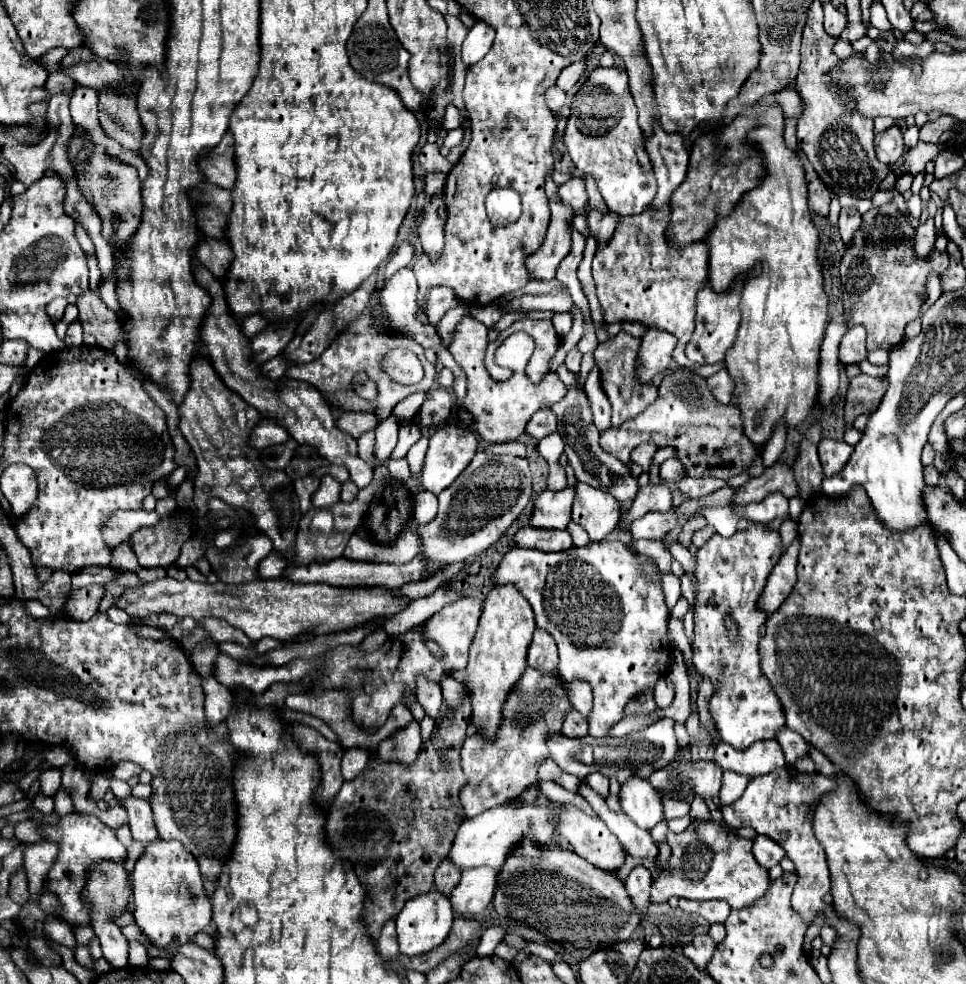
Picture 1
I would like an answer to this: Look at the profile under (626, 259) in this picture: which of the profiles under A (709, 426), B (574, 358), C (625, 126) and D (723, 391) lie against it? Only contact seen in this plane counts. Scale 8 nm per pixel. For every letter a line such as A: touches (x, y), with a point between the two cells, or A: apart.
A: touches (691, 369)
B: apart
C: touches (655, 182)
D: touches (715, 373)

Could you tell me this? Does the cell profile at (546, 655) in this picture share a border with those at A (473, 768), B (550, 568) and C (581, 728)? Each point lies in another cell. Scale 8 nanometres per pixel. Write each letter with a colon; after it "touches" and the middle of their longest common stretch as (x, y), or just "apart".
A: touches (539, 670)
B: touches (554, 643)
C: apart

